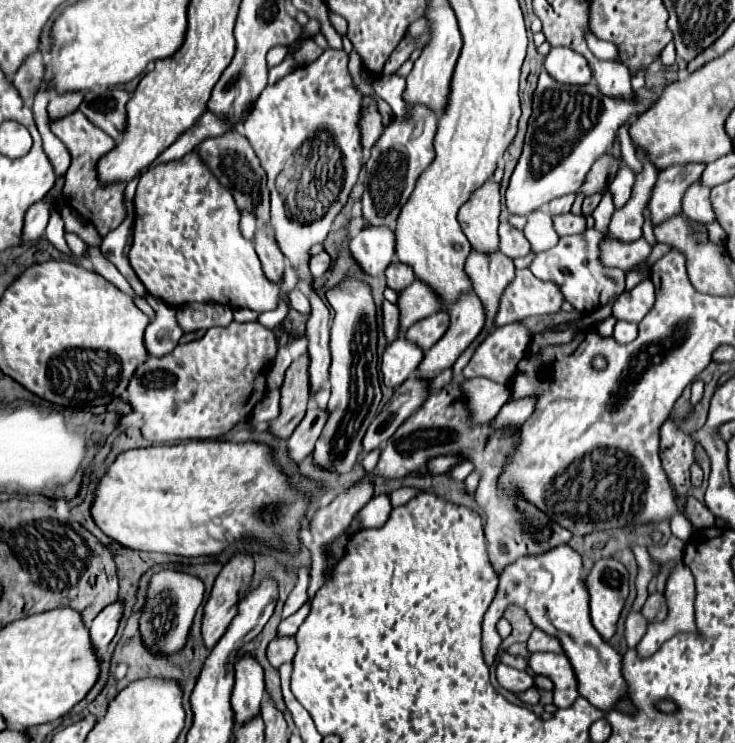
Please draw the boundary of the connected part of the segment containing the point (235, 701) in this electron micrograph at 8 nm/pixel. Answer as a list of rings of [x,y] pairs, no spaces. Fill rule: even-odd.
[[[243,655],[235,661],[235,687],[231,693],[231,705],[235,711],[235,725],[259,715],[259,703],[265,693],[263,667],[251,655]]]

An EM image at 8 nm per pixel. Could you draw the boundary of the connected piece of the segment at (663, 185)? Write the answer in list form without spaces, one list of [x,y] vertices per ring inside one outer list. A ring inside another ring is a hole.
[[[697,163],[661,169],[657,187],[653,189],[653,199],[649,203],[653,227],[681,213],[683,195],[689,189],[689,185],[693,185],[701,177],[703,169],[705,165],[697,165]]]

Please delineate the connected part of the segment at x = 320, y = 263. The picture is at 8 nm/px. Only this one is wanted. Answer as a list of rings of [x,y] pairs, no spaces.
[[[323,251],[323,253],[319,253],[319,255],[313,255],[311,257],[311,261],[309,261],[309,269],[311,269],[311,275],[313,277],[321,277],[325,271],[327,271],[327,267],[329,267],[329,255]]]

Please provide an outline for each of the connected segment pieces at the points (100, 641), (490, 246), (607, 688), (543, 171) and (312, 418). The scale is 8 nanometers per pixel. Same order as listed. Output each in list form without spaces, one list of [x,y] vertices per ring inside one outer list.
[[[115,601],[109,607],[105,607],[91,623],[89,633],[93,639],[93,647],[97,647],[97,651],[105,651],[109,647],[111,639],[119,629],[121,617],[123,617],[123,601]]]
[[[489,179],[481,187],[477,187],[467,203],[459,209],[459,223],[469,243],[477,251],[497,251],[499,249],[499,211],[501,211],[501,195],[499,183]]]
[[[561,545],[539,557],[521,557],[497,575],[499,587],[482,622],[482,652],[488,666],[495,661],[502,643],[496,623],[509,605],[517,605],[527,611],[535,627],[555,637],[559,637],[563,631],[573,639],[561,641],[561,645],[575,669],[579,681],[579,695],[585,697],[593,707],[601,711],[611,711],[617,701],[629,697],[627,681],[623,677],[623,655],[617,653],[611,645],[607,645],[591,623],[589,591],[583,577],[583,559],[573,547]]]
[[[541,71],[533,95],[533,115],[529,119],[523,155],[505,193],[509,213],[527,215],[551,199],[569,193],[576,198],[585,173],[613,145],[619,125],[629,121],[633,115],[643,113],[649,105],[651,103],[645,103],[639,97],[637,101],[609,99],[597,91],[597,83],[593,81],[587,85],[561,85]]]
[[[311,405],[305,419],[299,423],[299,427],[289,437],[289,455],[295,461],[303,461],[315,447],[315,441],[319,439],[325,423],[329,419],[329,411],[321,409],[317,405]]]

